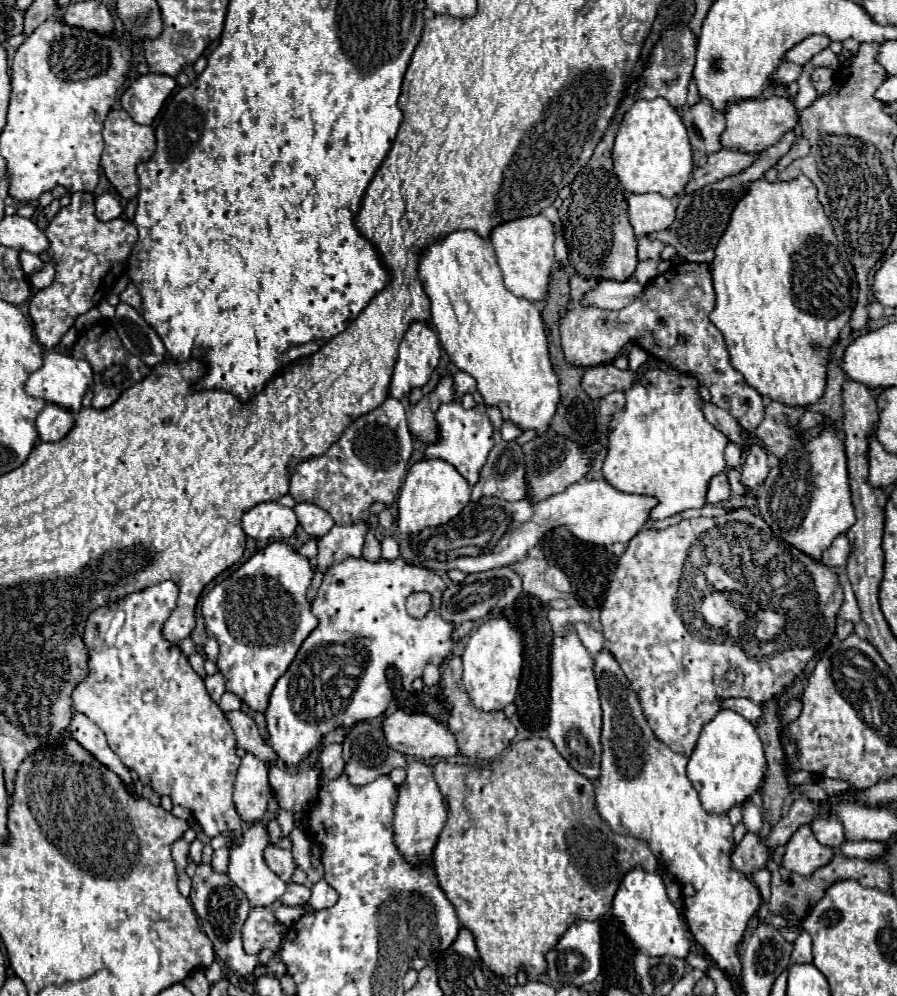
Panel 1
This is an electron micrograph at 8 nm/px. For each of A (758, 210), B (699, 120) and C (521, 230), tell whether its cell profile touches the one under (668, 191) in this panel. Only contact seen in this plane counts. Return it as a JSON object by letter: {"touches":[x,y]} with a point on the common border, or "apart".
{"A":"apart","B":{"touches":[686,131]},"C":"apart"}

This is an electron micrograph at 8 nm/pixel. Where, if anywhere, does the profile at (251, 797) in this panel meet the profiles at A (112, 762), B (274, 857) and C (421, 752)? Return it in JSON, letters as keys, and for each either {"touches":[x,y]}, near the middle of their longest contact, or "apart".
{"A":"apart","B":"apart","C":"apart"}

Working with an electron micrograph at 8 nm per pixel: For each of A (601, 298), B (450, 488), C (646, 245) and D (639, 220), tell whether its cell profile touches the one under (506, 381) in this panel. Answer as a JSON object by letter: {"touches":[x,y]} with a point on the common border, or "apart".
{"A":"apart","B":"apart","C":"apart","D":"apart"}

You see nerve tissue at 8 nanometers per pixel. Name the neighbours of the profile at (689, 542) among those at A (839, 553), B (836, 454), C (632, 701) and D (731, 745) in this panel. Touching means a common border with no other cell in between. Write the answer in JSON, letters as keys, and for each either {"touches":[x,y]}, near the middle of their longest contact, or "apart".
{"A":{"touches":[828,566]},"B":{"touches":[784,540]},"C":{"touches":[642,708]},"D":{"touches":[701,729]}}

